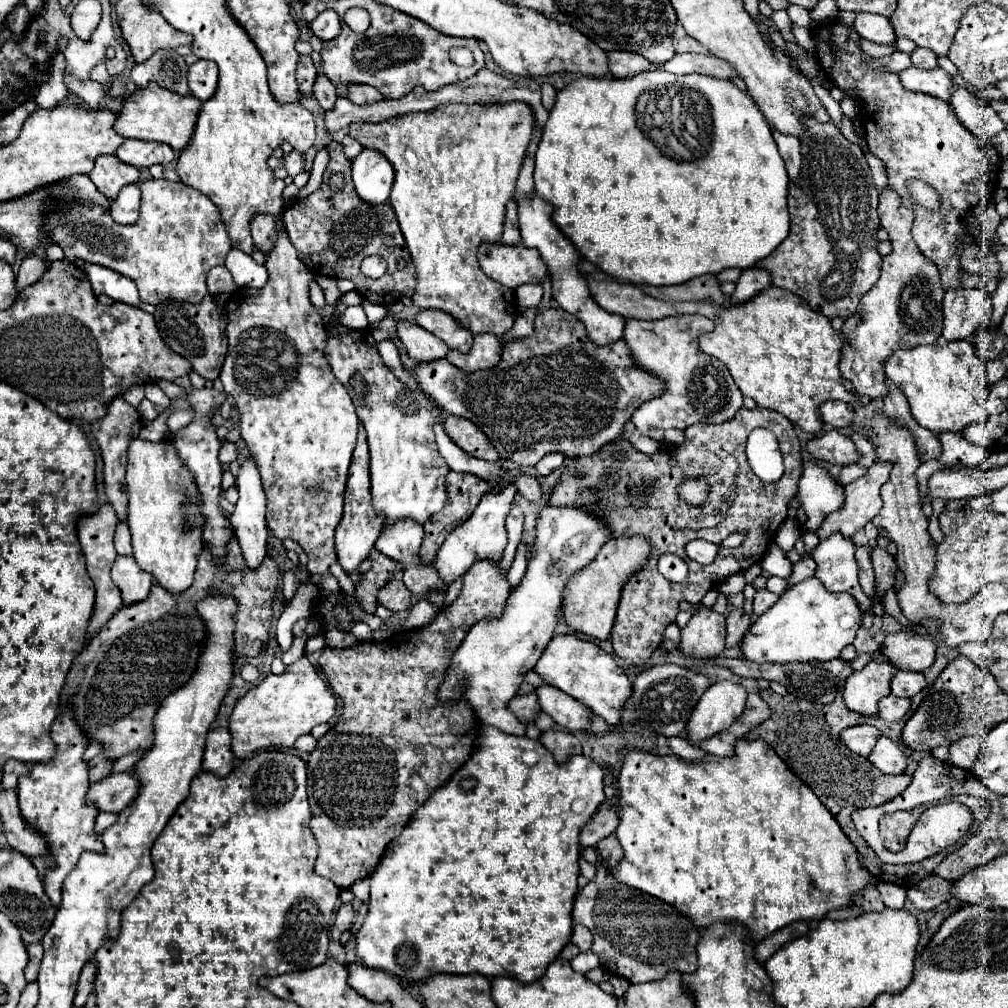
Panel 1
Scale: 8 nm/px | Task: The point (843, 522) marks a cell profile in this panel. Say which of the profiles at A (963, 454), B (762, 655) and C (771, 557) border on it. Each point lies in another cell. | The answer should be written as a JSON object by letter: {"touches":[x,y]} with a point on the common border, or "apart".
{"A":"apart","B":"apart","C":"apart"}

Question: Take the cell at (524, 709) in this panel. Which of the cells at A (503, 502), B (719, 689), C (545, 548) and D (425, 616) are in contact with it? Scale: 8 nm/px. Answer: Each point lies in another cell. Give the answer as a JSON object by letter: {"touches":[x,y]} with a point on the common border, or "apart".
{"A":"apart","B":"apart","C":{"touches":[513,712]},"D":"apart"}

